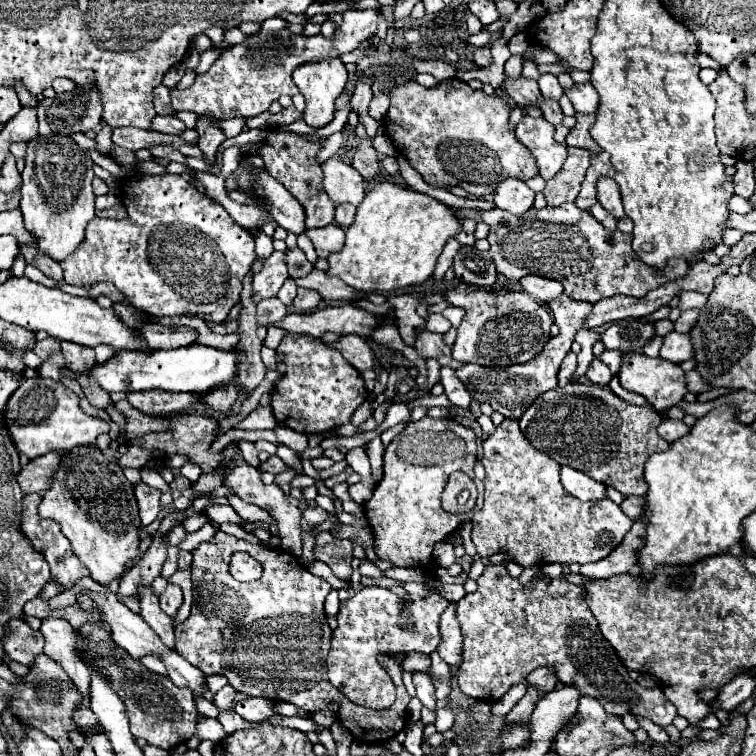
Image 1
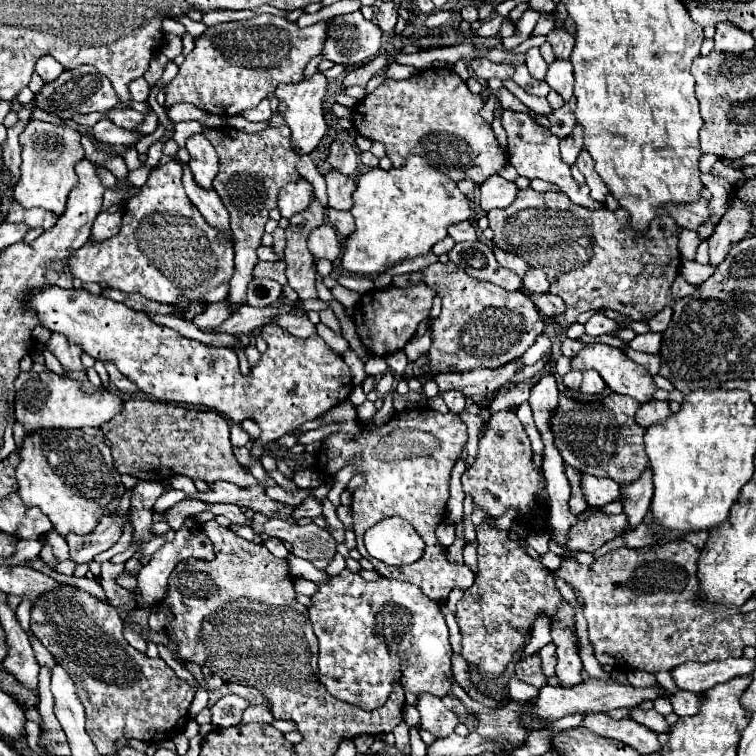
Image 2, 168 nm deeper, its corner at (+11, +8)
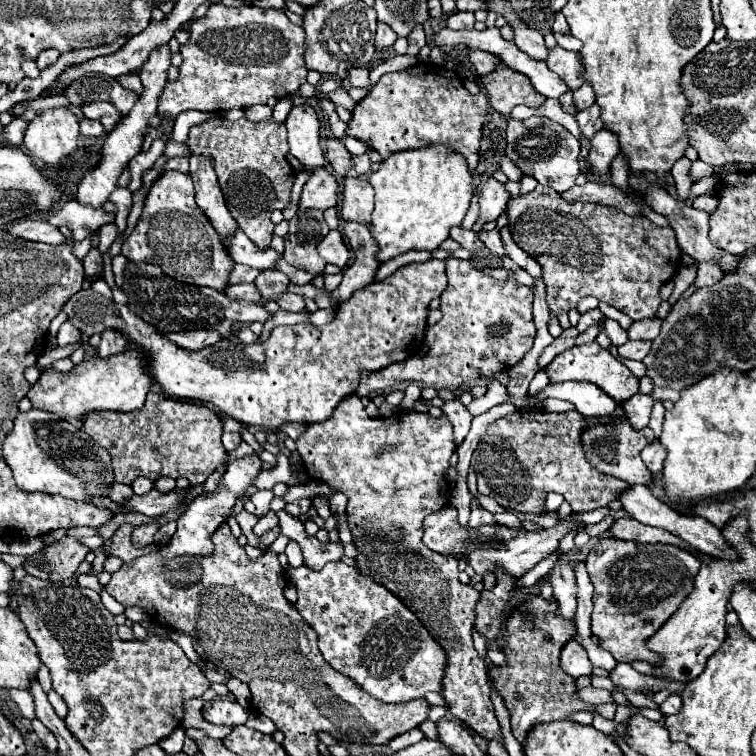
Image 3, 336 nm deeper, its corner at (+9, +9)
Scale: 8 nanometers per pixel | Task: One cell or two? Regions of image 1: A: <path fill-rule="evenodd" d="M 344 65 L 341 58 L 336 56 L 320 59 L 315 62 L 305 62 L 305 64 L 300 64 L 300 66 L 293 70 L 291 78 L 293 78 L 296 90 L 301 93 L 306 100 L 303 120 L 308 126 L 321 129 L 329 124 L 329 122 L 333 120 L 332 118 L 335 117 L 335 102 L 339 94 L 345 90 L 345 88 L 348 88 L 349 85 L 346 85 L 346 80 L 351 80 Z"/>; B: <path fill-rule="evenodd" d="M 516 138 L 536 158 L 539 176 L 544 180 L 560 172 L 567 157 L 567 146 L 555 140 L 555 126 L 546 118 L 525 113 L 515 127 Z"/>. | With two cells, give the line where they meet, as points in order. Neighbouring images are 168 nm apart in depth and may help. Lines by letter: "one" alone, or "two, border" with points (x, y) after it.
A: one
B: one

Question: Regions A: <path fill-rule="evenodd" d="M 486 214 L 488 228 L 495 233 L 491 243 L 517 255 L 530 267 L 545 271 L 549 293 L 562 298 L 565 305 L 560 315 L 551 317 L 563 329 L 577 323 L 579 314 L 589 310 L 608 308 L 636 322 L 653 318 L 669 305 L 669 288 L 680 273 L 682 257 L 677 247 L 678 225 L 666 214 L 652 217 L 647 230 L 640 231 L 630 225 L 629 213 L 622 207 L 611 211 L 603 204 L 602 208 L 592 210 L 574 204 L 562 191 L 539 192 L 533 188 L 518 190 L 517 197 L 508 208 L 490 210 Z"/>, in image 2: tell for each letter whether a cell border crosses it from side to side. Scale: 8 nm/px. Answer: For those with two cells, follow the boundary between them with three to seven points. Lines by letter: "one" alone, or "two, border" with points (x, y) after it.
A: one

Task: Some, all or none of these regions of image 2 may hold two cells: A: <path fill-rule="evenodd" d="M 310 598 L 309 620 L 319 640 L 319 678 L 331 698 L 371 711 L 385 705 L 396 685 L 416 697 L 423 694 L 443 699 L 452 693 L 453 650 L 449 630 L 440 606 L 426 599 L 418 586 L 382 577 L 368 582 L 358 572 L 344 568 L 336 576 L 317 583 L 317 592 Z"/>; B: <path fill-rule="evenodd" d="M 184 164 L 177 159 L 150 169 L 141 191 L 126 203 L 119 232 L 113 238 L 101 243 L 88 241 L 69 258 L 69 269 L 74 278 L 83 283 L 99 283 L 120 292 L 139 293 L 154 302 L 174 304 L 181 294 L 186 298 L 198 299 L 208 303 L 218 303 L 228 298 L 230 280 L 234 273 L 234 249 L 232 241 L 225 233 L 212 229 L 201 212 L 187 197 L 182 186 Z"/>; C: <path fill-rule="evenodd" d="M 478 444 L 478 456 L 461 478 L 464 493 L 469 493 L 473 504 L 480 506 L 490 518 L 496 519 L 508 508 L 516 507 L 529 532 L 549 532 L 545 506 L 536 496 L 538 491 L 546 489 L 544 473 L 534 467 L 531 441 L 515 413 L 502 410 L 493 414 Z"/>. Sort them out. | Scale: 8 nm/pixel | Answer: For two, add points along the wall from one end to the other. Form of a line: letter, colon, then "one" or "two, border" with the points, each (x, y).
A: one
B: one
C: one

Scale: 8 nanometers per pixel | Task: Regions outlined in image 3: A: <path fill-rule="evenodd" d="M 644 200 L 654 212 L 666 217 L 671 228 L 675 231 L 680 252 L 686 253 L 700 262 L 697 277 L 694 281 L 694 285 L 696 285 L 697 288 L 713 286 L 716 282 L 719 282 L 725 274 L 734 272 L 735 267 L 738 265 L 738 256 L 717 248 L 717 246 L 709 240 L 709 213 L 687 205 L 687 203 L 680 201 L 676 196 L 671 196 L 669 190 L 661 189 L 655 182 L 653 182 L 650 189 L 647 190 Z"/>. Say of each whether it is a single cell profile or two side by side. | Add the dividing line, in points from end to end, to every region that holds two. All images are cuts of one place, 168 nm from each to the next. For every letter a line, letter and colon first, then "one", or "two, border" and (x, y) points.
A: two, border (700, 262), (713, 259), (725, 273)

